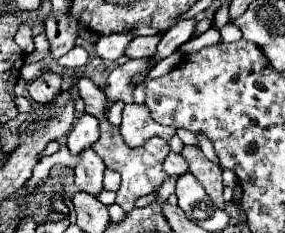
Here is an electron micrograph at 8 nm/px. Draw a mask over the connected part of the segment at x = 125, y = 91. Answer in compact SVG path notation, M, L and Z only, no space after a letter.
M140 58L140 60L128 60L126 64L118 66L106 80L106 96L108 96L108 106L114 100L124 100L126 104L132 102L134 98L134 86L130 86L130 78L134 74L140 74L142 70L150 72L156 66L152 58Z

